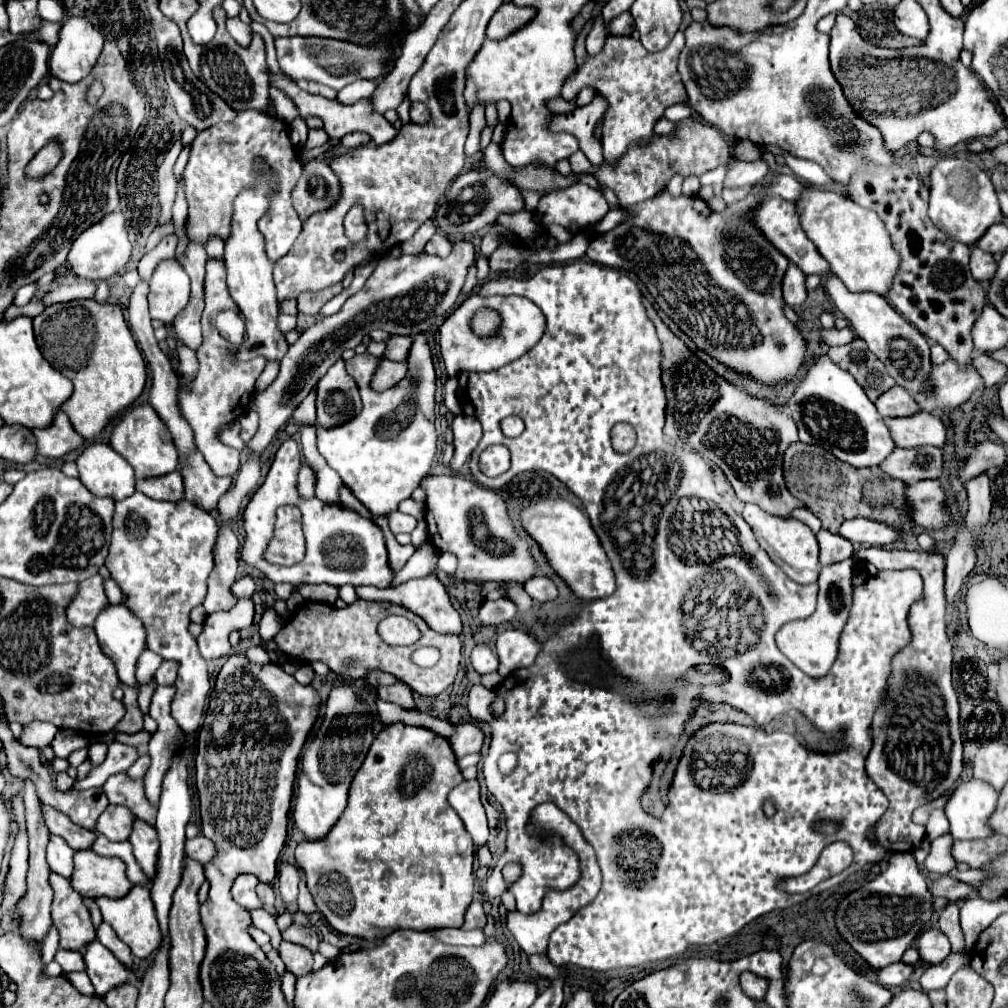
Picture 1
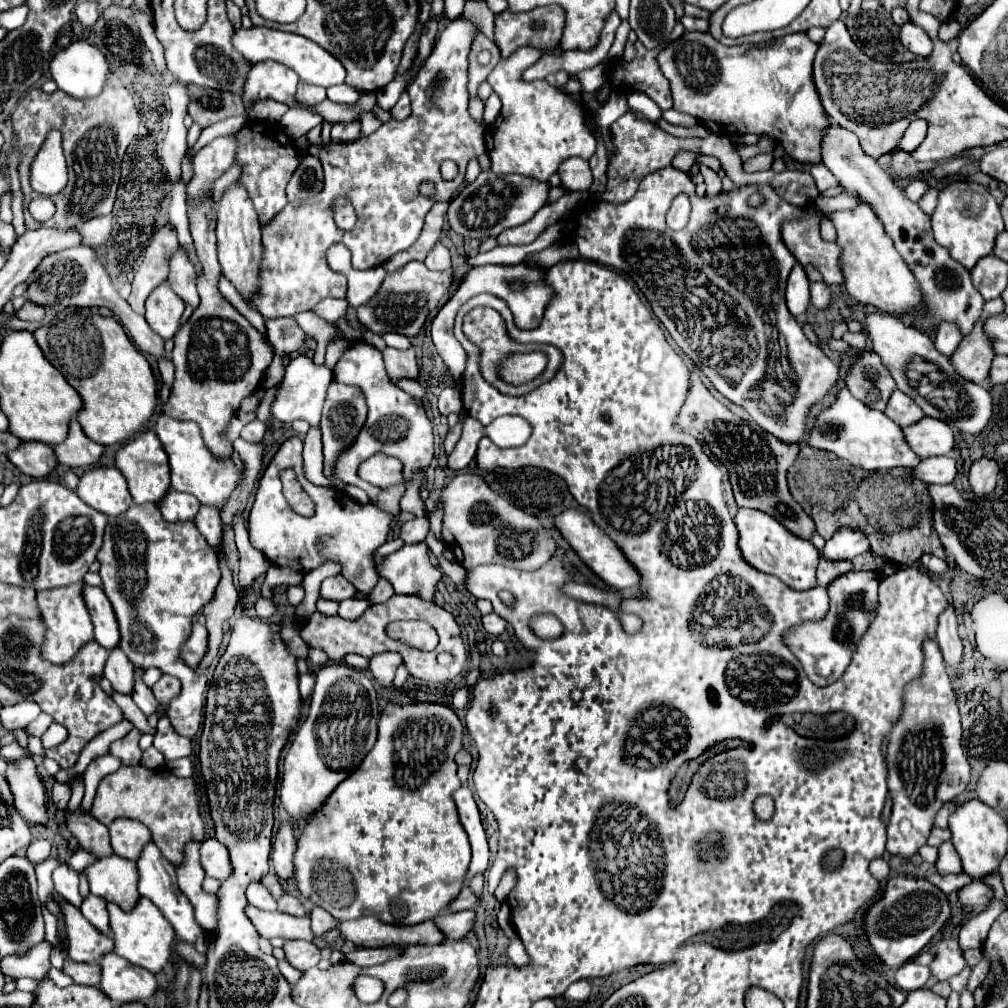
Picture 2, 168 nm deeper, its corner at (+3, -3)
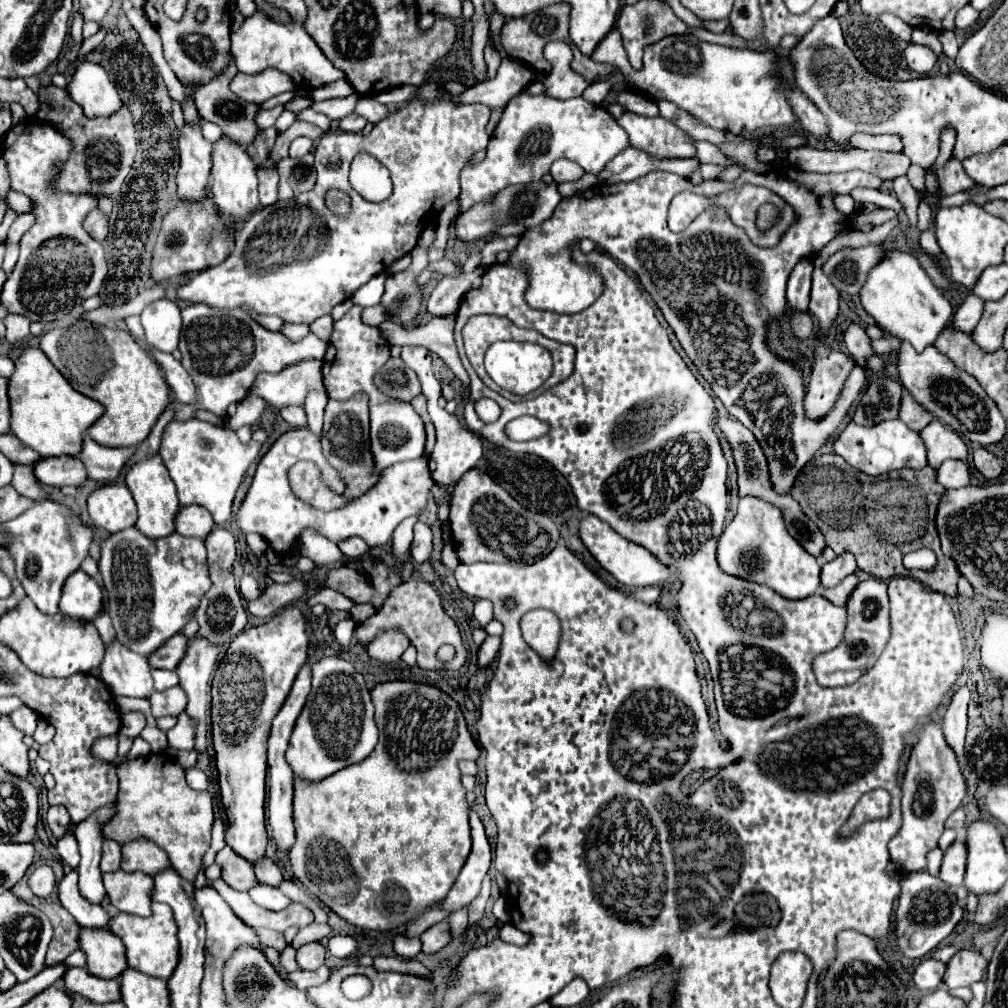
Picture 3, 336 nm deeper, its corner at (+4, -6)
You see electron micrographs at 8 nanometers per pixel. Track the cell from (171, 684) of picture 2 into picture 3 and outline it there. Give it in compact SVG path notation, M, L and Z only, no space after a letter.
M173 686L169 690L163 690L163 692L155 692L151 698L151 712L155 718L161 718L161 716L177 716L185 710L185 704L187 704L187 696L185 692L179 688L179 686Z

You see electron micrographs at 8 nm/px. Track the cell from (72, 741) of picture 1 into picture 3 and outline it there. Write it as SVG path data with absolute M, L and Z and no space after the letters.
M39 720L37 730L35 730L35 734L33 734L33 740L35 740L37 744L47 744L47 742L53 740L53 736L55 736L55 730L51 728L51 724L47 724L45 720Z

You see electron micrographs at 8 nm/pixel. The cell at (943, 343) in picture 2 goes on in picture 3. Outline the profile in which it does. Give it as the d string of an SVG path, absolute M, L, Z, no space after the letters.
M969 294L961 302L961 306L955 310L955 314L949 322L949 328L959 330L959 332L971 332L977 326L979 318L981 318L981 310L983 310L983 300Z

